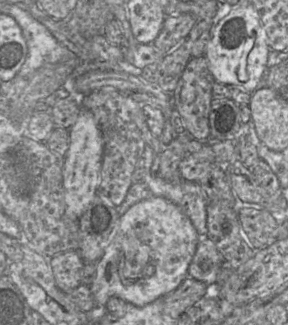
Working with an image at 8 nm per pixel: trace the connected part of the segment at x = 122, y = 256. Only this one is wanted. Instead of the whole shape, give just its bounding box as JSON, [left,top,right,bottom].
[90,196,200,307]

